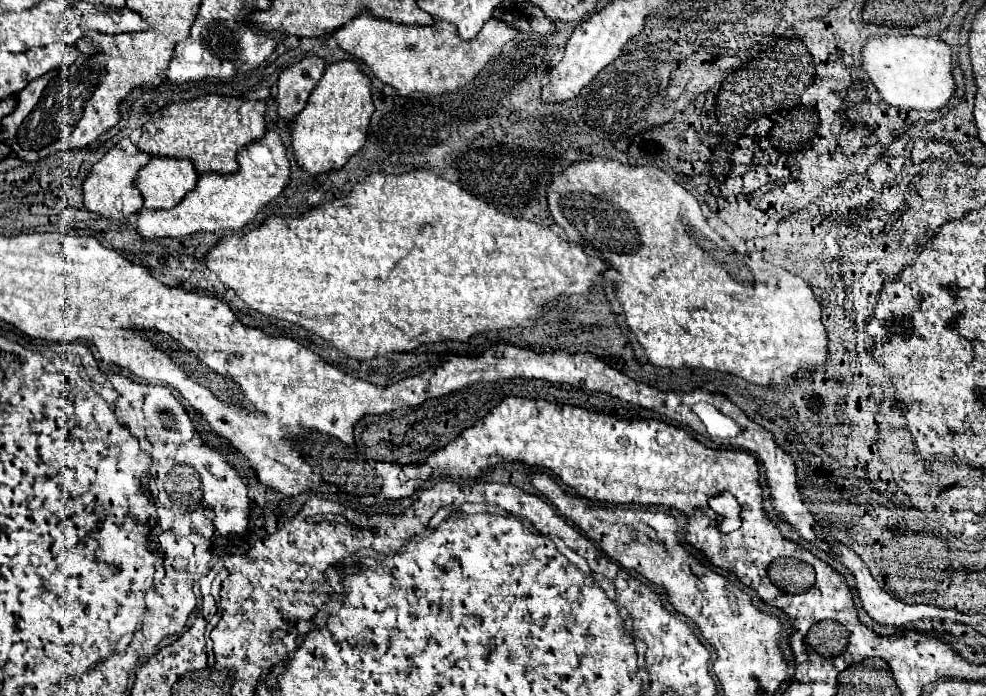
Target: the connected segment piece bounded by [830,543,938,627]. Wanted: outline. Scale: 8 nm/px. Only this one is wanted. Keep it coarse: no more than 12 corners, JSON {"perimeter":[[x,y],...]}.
{"perimeter":[[848,547],[834,555],[854,575],[862,607],[880,625],[938,619],[934,607],[906,605],[870,575]]}

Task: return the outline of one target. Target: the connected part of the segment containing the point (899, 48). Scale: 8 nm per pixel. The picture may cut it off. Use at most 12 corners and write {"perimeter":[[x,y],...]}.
{"perimeter":[[870,37],[862,69],[882,101],[936,111],[956,93],[952,47]]}

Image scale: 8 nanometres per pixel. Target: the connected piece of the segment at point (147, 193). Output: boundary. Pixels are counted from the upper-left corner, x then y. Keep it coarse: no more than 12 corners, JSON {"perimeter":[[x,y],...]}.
{"perimeter":[[154,157],[136,175],[146,209],[176,207],[198,173]]}

